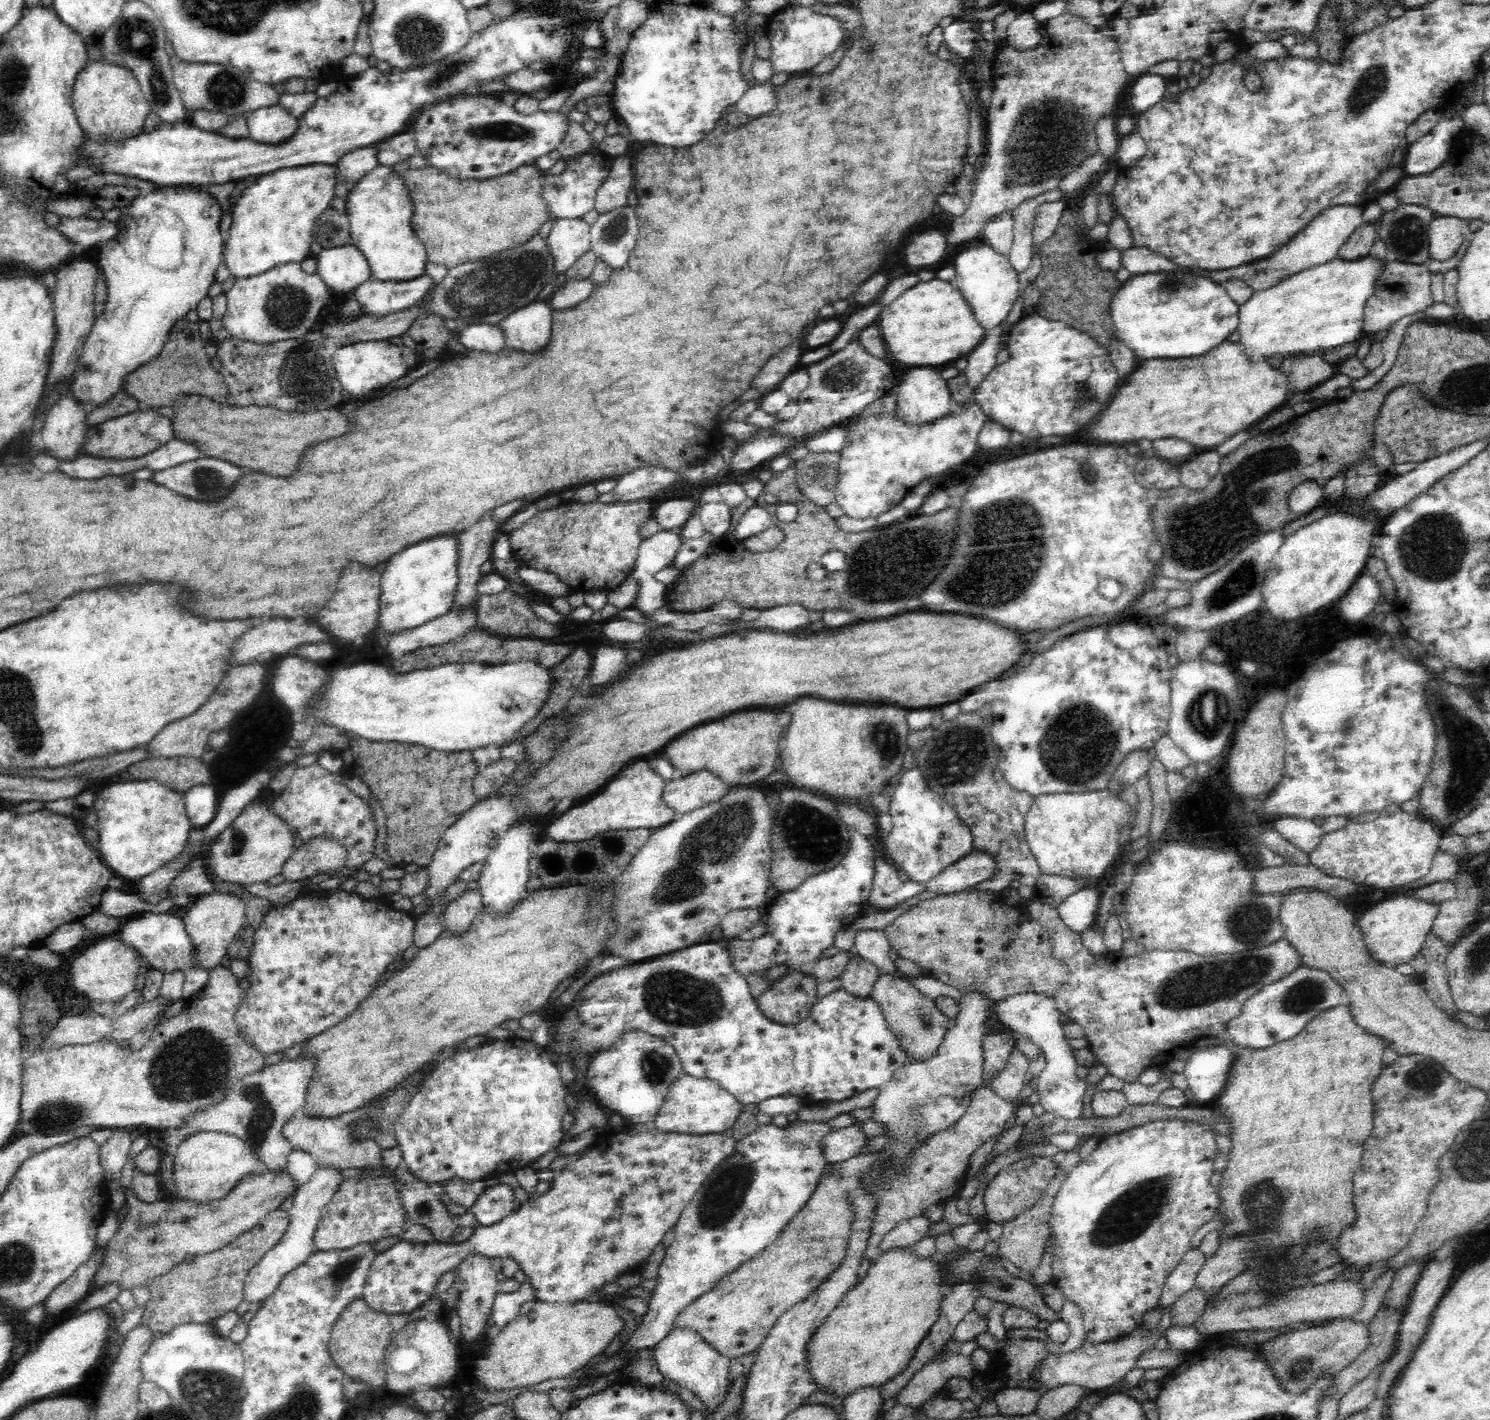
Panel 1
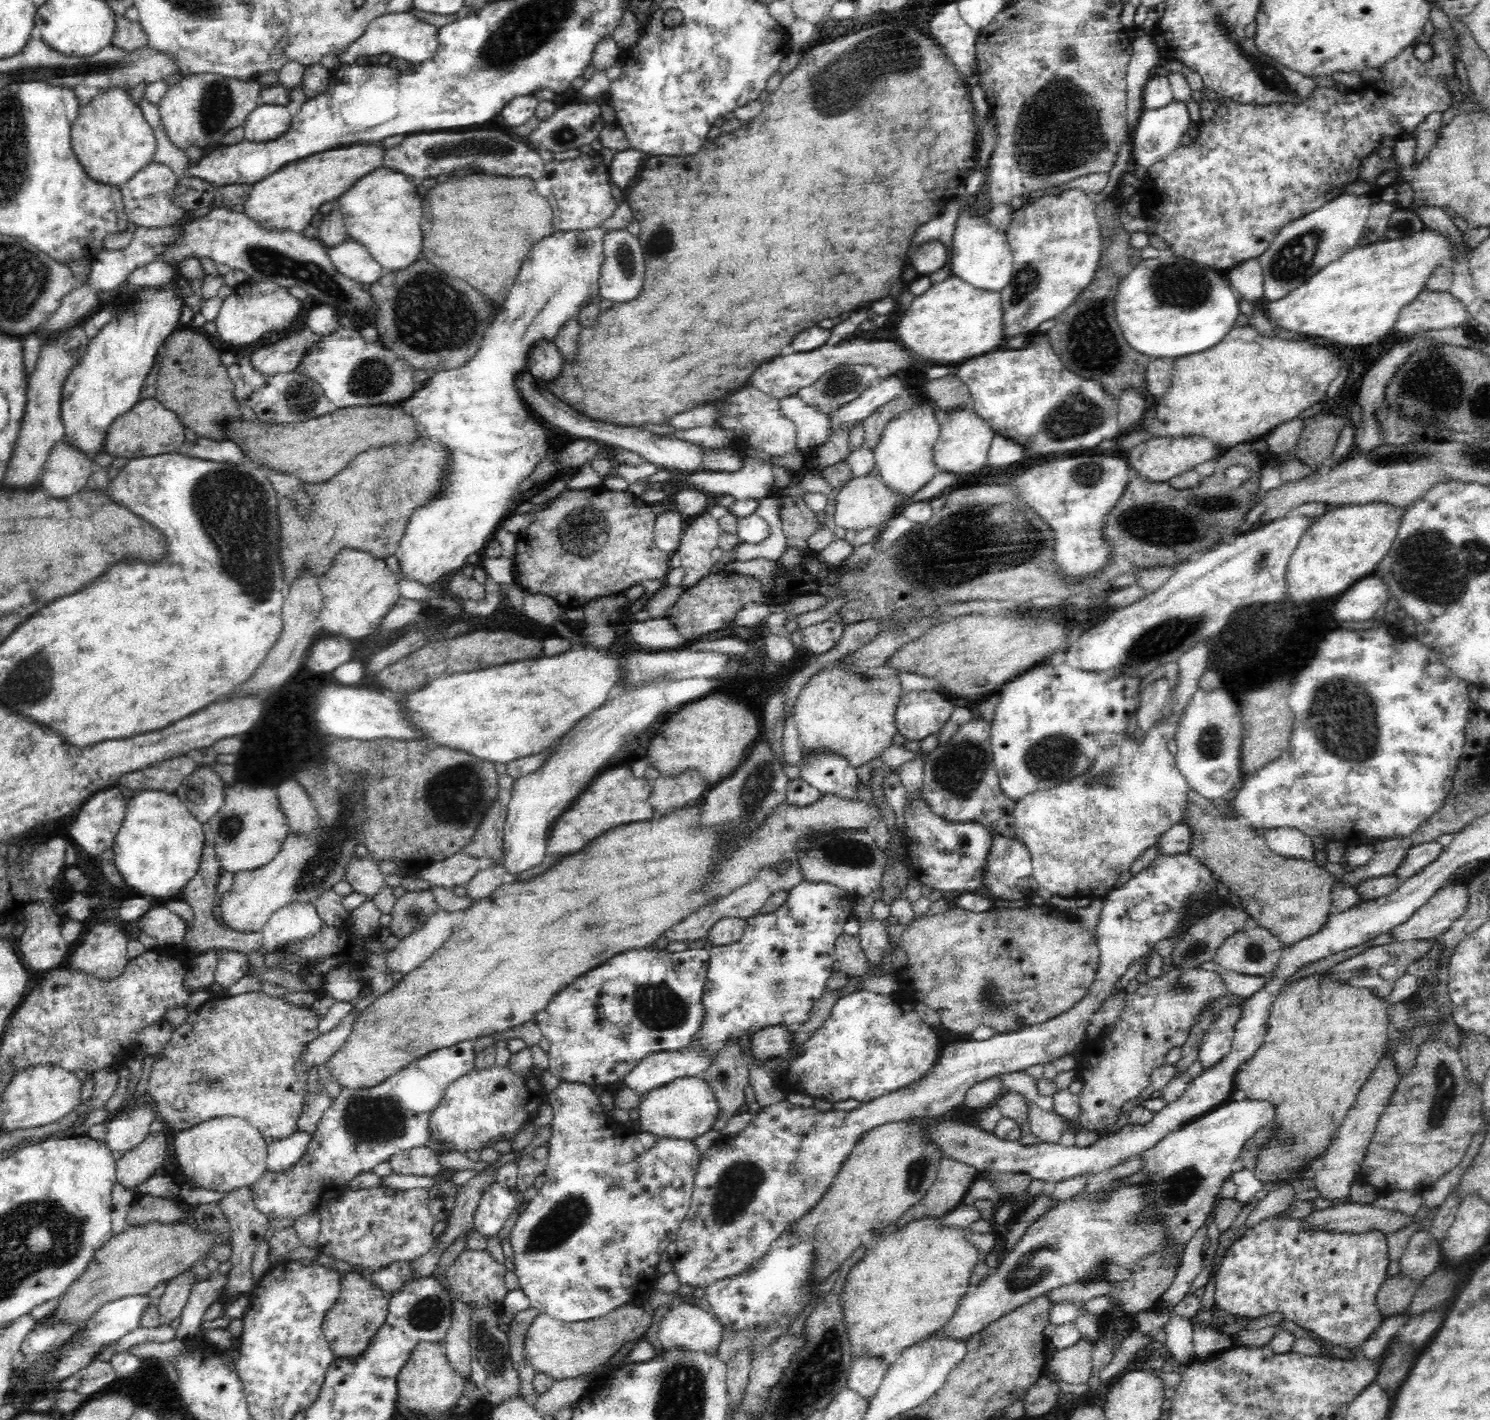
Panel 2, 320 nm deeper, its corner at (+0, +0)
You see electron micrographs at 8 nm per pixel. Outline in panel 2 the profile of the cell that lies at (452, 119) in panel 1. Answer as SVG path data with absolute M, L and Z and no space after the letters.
M595 102L568 104L564 108L558 108L556 112L552 113L552 116L545 117L540 122L540 126L526 138L534 146L533 150L550 150L553 153L564 152L594 142L599 138L602 129L608 124L602 119L602 108Z

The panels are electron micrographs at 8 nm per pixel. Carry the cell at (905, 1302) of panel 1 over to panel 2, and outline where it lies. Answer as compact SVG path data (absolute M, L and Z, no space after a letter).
M928 1217L915 1220L902 1228L896 1228L888 1236L879 1234L876 1245L869 1249L863 1248L862 1252L866 1252L866 1254L864 1254L864 1258L860 1260L860 1263L848 1274L843 1293L841 1294L841 1305L843 1306L844 1313L844 1316L841 1318L844 1322L845 1334L847 1334L847 1342L849 1343L849 1354L852 1354L852 1358L894 1358L905 1348L918 1344L921 1340L930 1338L934 1332L940 1331L947 1324L948 1320L952 1318L953 1313L956 1312L961 1297L964 1296L965 1292L968 1292L970 1276L972 1276L975 1264L983 1260L983 1255L976 1249L976 1246L966 1240L964 1229L962 1227L950 1227L946 1225L942 1221L942 1217Z

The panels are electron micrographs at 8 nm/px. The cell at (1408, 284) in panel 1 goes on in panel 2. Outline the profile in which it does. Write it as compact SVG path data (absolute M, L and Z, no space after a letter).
M1425 287L1413 299L1397 313L1394 331L1416 336L1427 330L1446 330L1462 326L1470 317L1464 304L1449 290L1436 292Z

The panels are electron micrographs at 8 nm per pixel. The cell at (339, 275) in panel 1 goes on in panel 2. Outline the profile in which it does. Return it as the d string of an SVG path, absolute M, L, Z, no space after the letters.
M352 239L328 248L328 256L341 275L363 284L372 284L385 273L368 249Z

